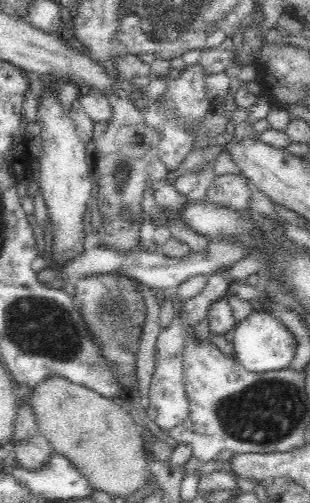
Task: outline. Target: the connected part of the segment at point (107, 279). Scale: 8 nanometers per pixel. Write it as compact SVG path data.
M96 275L76 281L73 297L82 311L92 338L102 348L102 356L109 361L124 389L136 385L136 357L146 316L144 297L138 285L138 281L122 275Z

